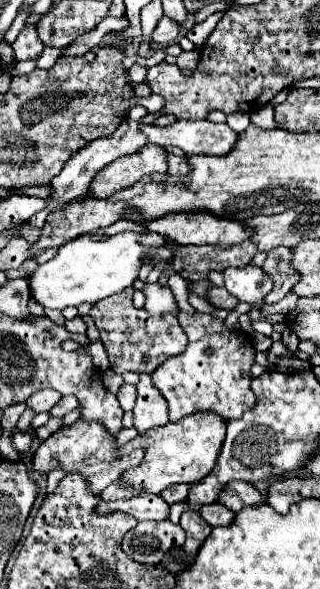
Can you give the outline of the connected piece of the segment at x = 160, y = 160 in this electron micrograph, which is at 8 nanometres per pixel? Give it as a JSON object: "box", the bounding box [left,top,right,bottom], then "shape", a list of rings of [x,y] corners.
{"box":[89,145,167,199],"shape":[[[147,145],[141,153],[121,157],[121,161],[113,161],[113,165],[101,169],[101,173],[91,181],[89,193],[95,199],[105,199],[129,185],[135,185],[139,177],[151,173],[167,173],[167,153],[155,145]]]}

